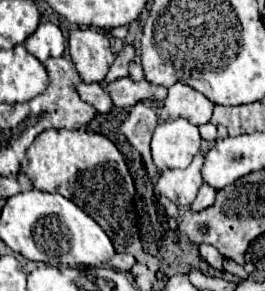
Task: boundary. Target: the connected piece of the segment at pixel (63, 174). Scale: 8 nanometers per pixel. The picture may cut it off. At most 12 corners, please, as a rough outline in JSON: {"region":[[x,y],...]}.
{"region":[[83,129],[27,149],[35,189],[61,193],[153,271],[119,149]]}

